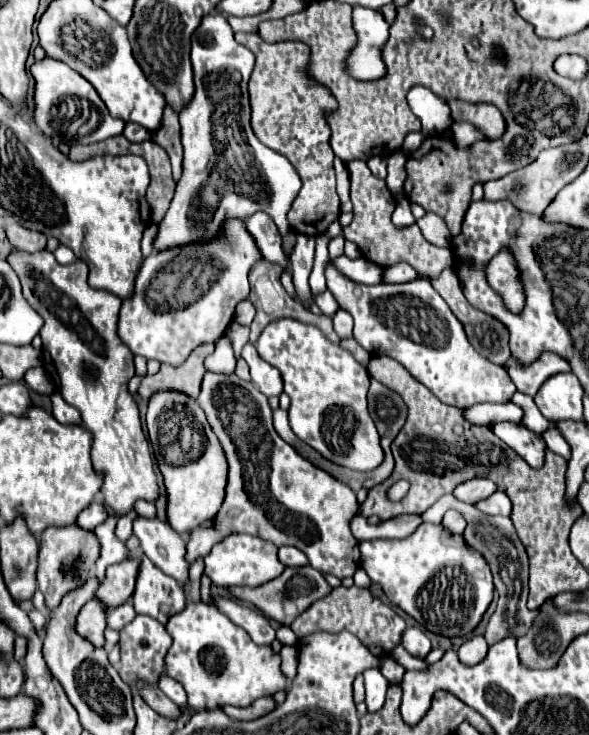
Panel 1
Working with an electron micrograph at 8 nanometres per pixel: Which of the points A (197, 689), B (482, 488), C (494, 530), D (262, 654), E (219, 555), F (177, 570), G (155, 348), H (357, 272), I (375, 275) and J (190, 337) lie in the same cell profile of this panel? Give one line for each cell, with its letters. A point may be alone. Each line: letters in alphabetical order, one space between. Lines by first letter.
A D
B
C
E
F
G J
H I

